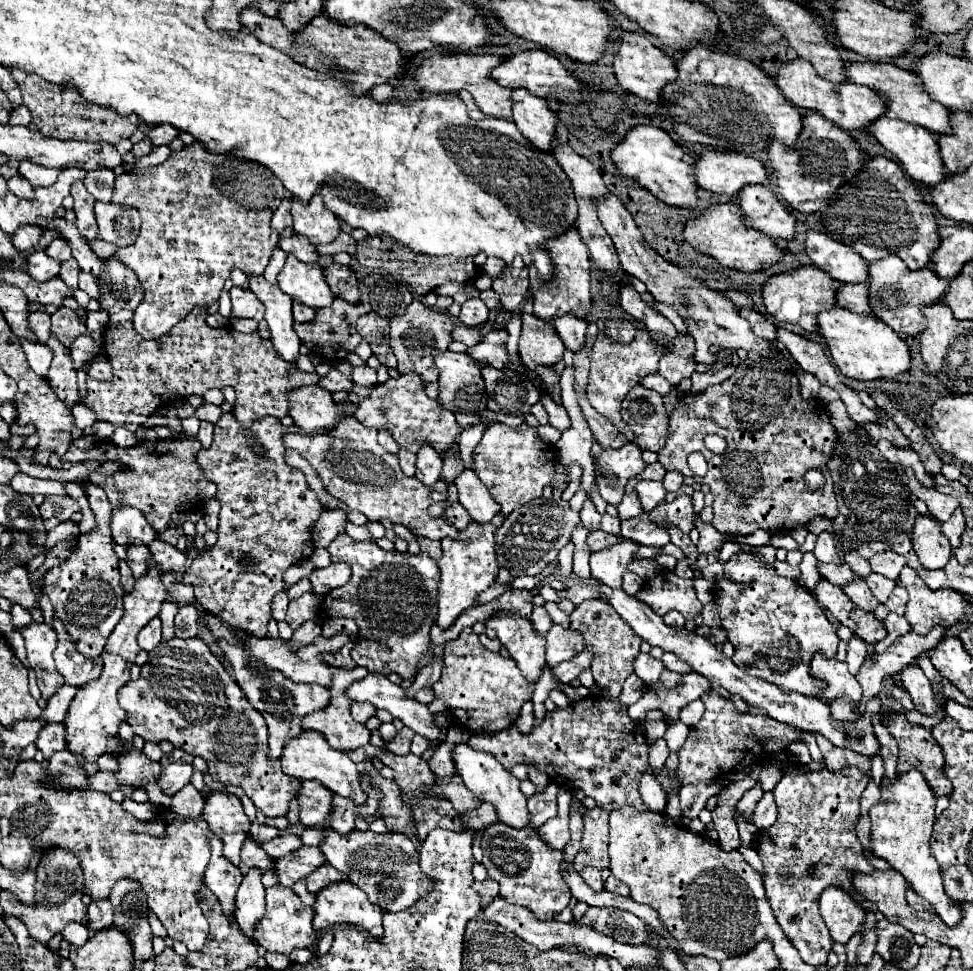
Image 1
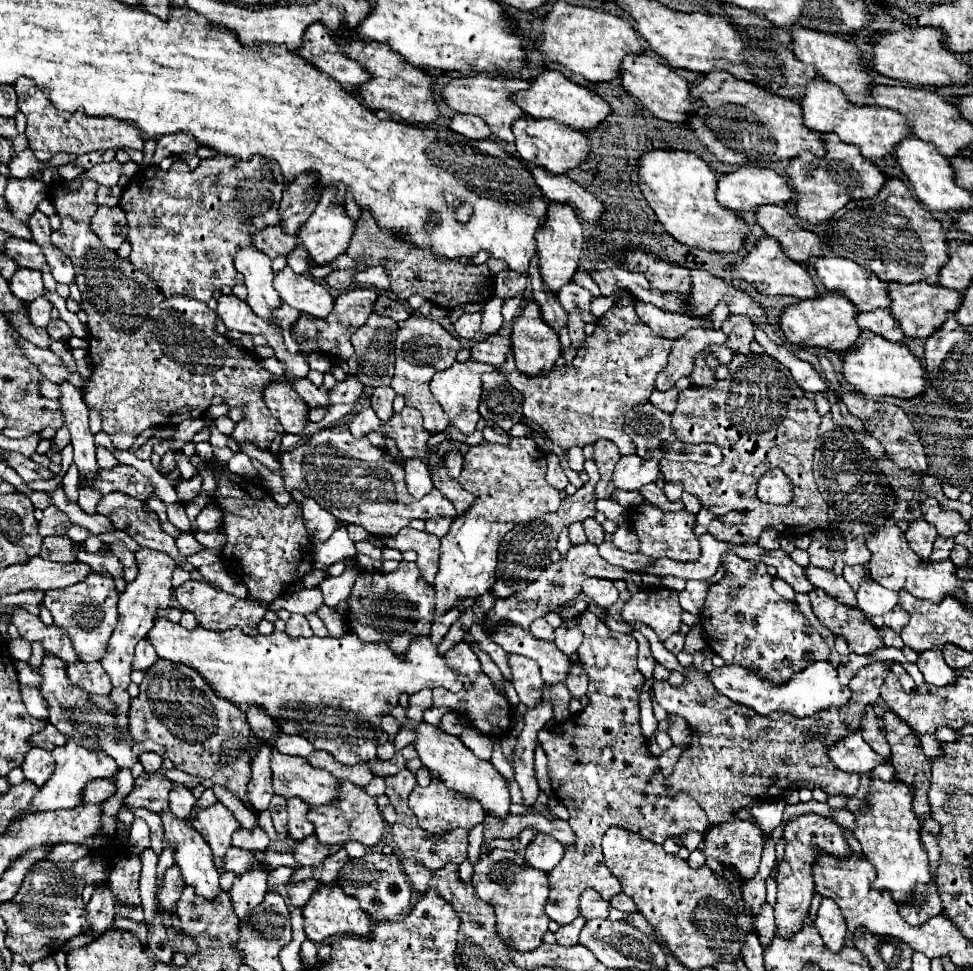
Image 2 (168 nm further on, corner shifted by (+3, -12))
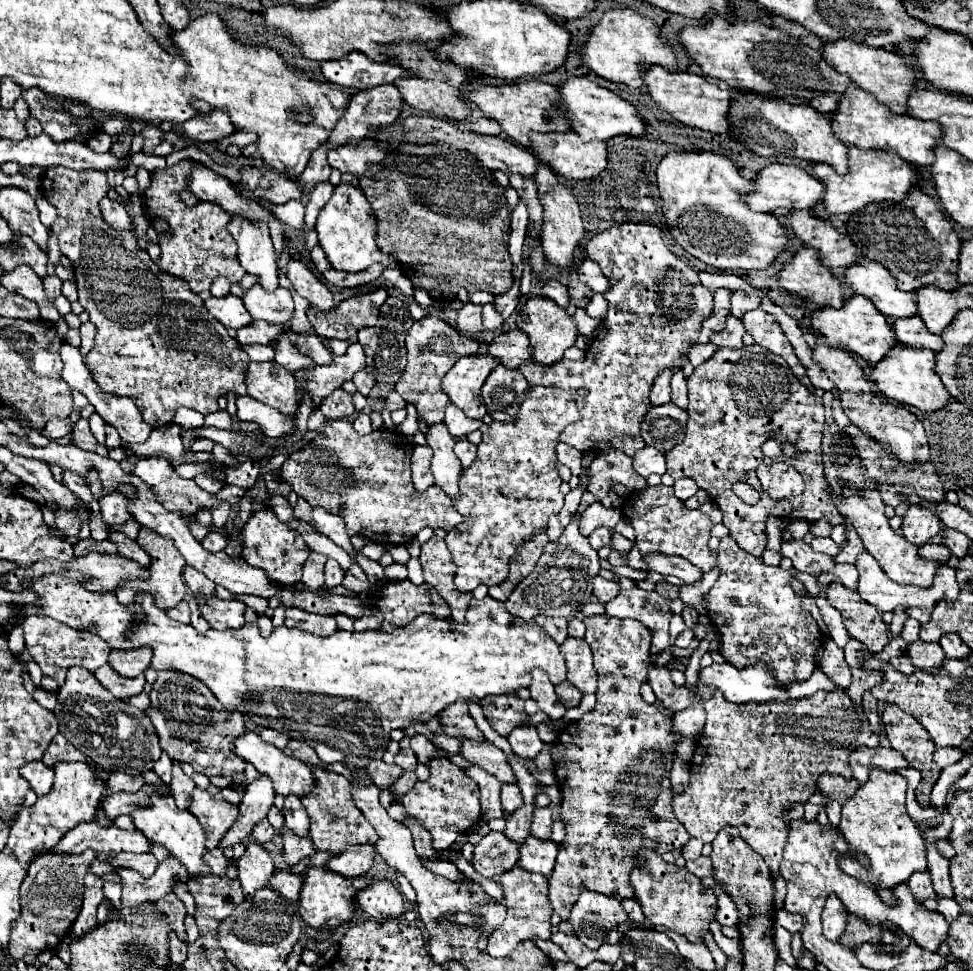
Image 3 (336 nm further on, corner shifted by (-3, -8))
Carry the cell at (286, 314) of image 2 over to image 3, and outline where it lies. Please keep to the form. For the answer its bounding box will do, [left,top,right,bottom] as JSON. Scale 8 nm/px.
[242,284,294,324]

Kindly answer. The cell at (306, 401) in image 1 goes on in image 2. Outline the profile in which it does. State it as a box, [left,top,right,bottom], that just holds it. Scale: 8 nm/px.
[264,384,310,434]

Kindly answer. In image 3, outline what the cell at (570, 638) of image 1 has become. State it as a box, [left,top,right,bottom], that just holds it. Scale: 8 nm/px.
[8,570,566,752]

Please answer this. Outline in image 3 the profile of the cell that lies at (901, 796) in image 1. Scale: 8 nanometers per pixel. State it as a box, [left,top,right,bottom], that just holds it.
[838,768,926,888]

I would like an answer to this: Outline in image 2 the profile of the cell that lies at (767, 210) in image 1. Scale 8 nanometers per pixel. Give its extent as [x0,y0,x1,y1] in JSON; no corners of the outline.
[756,206,824,262]

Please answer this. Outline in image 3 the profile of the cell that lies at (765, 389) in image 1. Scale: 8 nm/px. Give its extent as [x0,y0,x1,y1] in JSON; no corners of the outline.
[666,344,844,556]

